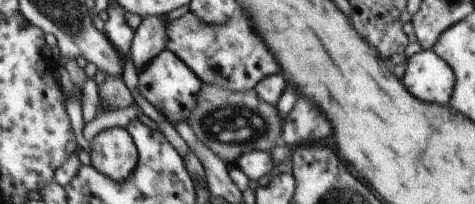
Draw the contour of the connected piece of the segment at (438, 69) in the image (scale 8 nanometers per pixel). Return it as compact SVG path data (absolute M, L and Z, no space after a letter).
M425 50L408 58L403 84L423 102L449 104L456 82L453 70L435 52Z

